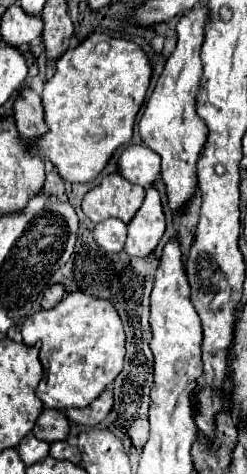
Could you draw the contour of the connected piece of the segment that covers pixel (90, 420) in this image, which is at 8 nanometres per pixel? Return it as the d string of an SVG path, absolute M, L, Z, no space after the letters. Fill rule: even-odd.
M105 391L101 393L101 397L97 397L97 401L93 401L93 405L87 405L85 409L67 409L65 417L73 423L93 427L107 417L107 413L111 411L111 405L113 405L113 391Z

